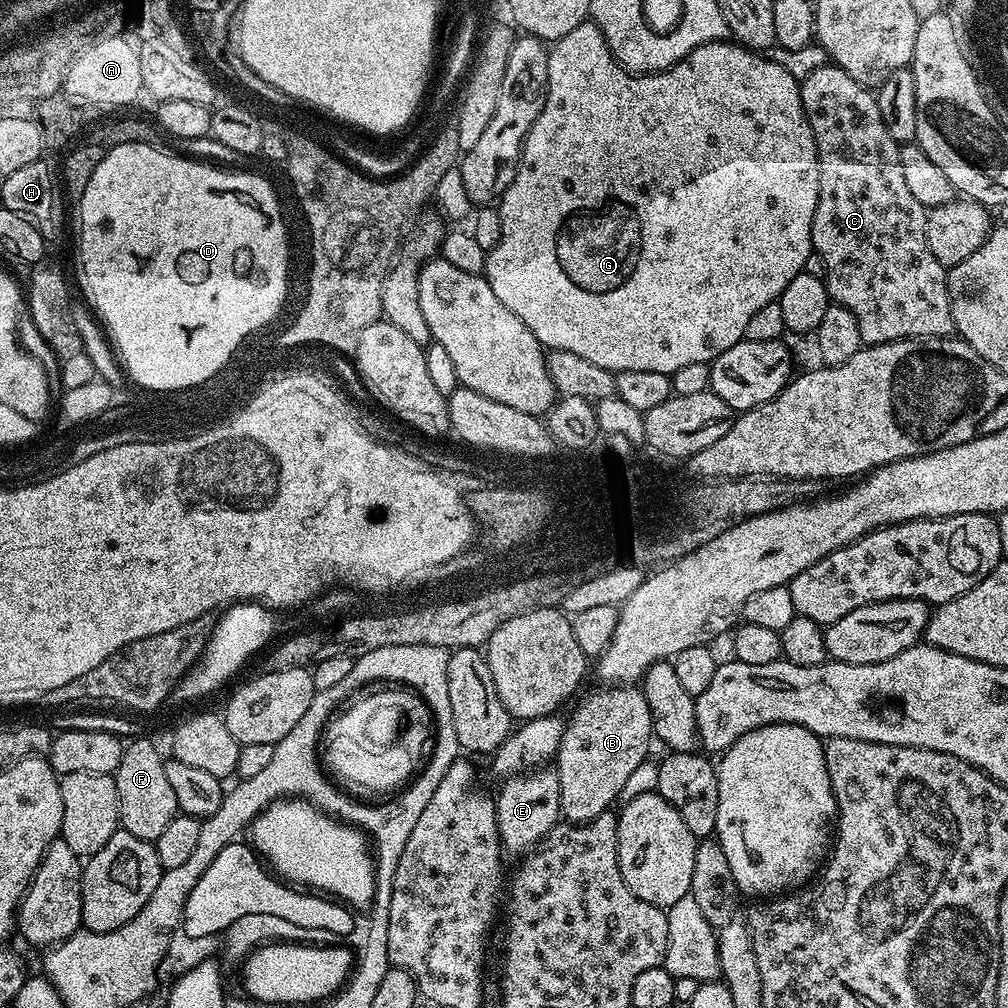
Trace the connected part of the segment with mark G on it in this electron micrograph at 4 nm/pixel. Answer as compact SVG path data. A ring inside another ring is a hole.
M585 22L574 26L574 30L570 30L570 34L566 34L551 45L548 53L548 93L544 99L544 108L524 140L524 148L520 151L520 165L516 168L514 178L498 201L502 218L502 238L498 238L498 246L494 246L487 253L482 275L488 281L490 290L494 290L494 294L498 294L498 302L502 302L502 306L506 306L506 310L514 310L514 314L518 314L518 318L522 318L522 322L526 322L526 326L534 334L534 338L538 338L538 342L543 344L545 349L570 350L570 354L578 354L578 358L586 358L586 362L594 362L594 366L602 366L614 374L626 370L658 370L658 374L671 374L682 370L682 366L691 366L694 362L708 364L715 360L718 354L722 354L722 350L730 350L730 346L734 346L738 341L744 339L746 322L750 322L753 314L757 310L762 310L762 306L777 303L782 290L786 290L786 286L790 286L790 278L794 278L799 272L807 269L808 258L814 252L812 223L814 222L814 210L818 206L819 185L818 150L814 142L814 134L810 130L810 122L806 118L802 106L800 81L793 78L790 70L782 70L782 66L778 66L778 62L774 62L759 51L745 48L739 42L712 40L708 44L698 46L689 56L682 58L673 68L667 68L665 72L649 72L647 74L627 72L612 56L612 51L609 50L606 38L599 26Z

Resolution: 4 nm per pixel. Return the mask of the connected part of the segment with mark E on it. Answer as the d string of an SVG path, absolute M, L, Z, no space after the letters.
M540 766L534 770L537 772L532 771L524 770L515 776L507 777L501 783L504 785L501 786L500 793L495 793L494 796L500 847L505 853L524 854L535 849L561 819L560 791L555 767Z

